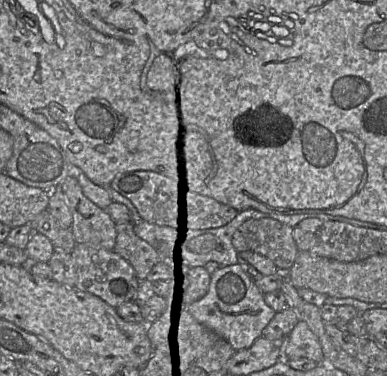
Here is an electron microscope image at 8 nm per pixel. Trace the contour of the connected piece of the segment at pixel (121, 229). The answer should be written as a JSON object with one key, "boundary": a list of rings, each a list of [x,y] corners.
{"boundary":[[[115,223],[116,243],[113,251],[129,262],[137,278],[143,280],[159,261],[159,254],[149,243],[135,234],[133,224]]]}

